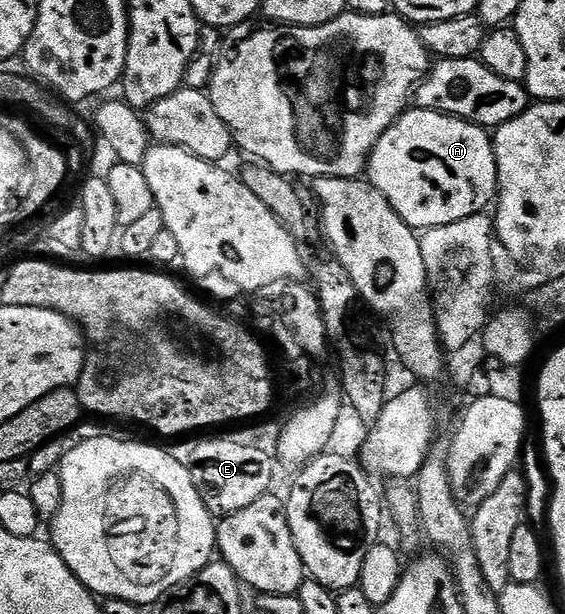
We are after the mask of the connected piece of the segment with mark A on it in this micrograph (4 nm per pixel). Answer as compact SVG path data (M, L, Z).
M413 106L379 138L373 153L369 155L367 179L379 190L379 194L383 194L383 198L387 198L395 214L399 214L399 218L403 218L403 222L410 224L414 230L447 226L471 215L484 213L494 203L497 163L493 142L490 133L477 124Z

